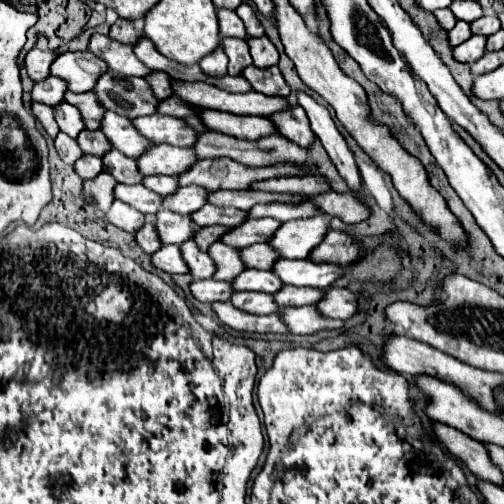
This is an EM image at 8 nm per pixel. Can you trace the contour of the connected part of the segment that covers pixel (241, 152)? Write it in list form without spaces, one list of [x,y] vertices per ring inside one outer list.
[[[206,132],[200,134],[200,144],[196,144],[194,152],[200,158],[232,158],[234,162],[240,162],[244,166],[260,168],[260,166],[274,166],[274,164],[284,164],[284,162],[294,162],[294,164],[304,164],[308,162],[308,148],[298,146],[296,142],[284,138],[282,134],[270,134],[262,136],[258,140],[244,140],[236,136],[228,136],[222,132]]]

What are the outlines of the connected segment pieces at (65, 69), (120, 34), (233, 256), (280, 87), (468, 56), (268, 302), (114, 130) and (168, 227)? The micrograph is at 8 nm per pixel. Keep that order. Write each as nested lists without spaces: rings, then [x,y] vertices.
[[[64,52],[52,64],[52,74],[68,82],[70,92],[90,92],[102,74],[108,72],[108,64],[92,52]]]
[[[118,18],[118,20],[112,24],[112,28],[110,28],[110,38],[116,40],[116,42],[122,42],[122,44],[134,46],[142,36],[144,36],[142,32],[134,30],[132,20],[122,20],[122,18]]]
[[[218,242],[210,248],[210,256],[212,260],[216,260],[216,280],[226,280],[226,282],[232,282],[236,280],[236,276],[246,270],[246,264],[242,262],[240,258],[240,250],[234,248],[234,246],[228,246],[224,242]]]
[[[248,66],[244,68],[244,72],[240,74],[244,76],[252,90],[266,94],[266,96],[288,96],[290,88],[284,80],[284,76],[280,74],[278,66],[270,66],[270,68],[256,68],[256,66]]]
[[[472,36],[472,38],[468,38],[464,44],[460,44],[460,46],[456,46],[454,50],[452,50],[452,56],[454,56],[454,60],[458,60],[458,62],[468,62],[468,64],[472,64],[472,62],[476,62],[486,50],[484,50],[484,44],[486,44],[486,38],[484,36]]]
[[[236,292],[230,302],[236,308],[252,314],[274,314],[280,310],[272,294],[264,294],[264,292]]]
[[[108,112],[104,116],[104,124],[102,124],[104,132],[108,132],[108,140],[112,140],[114,148],[120,148],[120,152],[138,158],[142,156],[148,148],[152,148],[152,140],[144,138],[136,126],[132,124],[130,118],[120,116],[116,112]]]
[[[168,208],[160,210],[156,214],[156,220],[152,220],[156,224],[156,230],[160,232],[160,242],[162,244],[182,244],[190,238],[194,238],[194,234],[198,232],[198,226],[190,220],[190,216],[184,214],[176,214]]]

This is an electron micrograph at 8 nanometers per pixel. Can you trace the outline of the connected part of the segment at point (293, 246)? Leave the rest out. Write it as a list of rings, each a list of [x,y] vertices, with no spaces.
[[[312,216],[304,220],[284,222],[280,232],[268,242],[282,258],[308,258],[310,252],[324,240],[330,230],[328,216]]]

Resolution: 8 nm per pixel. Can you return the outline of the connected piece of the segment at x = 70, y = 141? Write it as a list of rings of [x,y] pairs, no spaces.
[[[60,132],[60,134],[56,136],[54,144],[56,144],[58,156],[60,156],[66,164],[74,164],[76,160],[80,160],[80,158],[84,156],[84,152],[80,150],[78,142],[76,142],[74,138],[70,138],[68,134],[64,134],[64,132]]]

